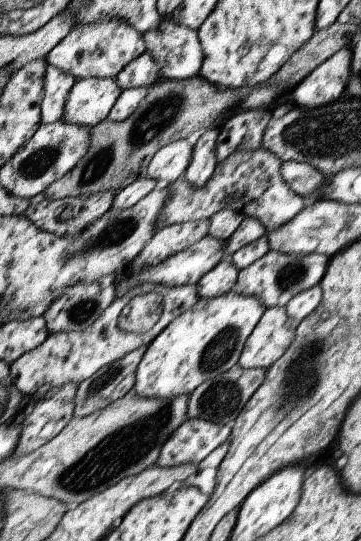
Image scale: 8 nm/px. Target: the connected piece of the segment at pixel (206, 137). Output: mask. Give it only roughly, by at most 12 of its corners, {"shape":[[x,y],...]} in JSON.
{"shape":[[219,126],[192,139],[183,178],[204,187],[217,166]]}

